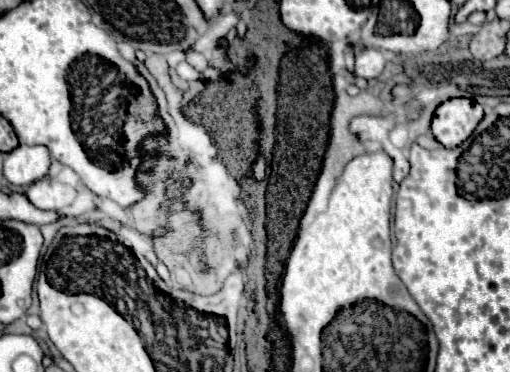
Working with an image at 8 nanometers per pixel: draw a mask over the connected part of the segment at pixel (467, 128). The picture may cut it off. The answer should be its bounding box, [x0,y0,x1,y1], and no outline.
[433,98,481,148]

